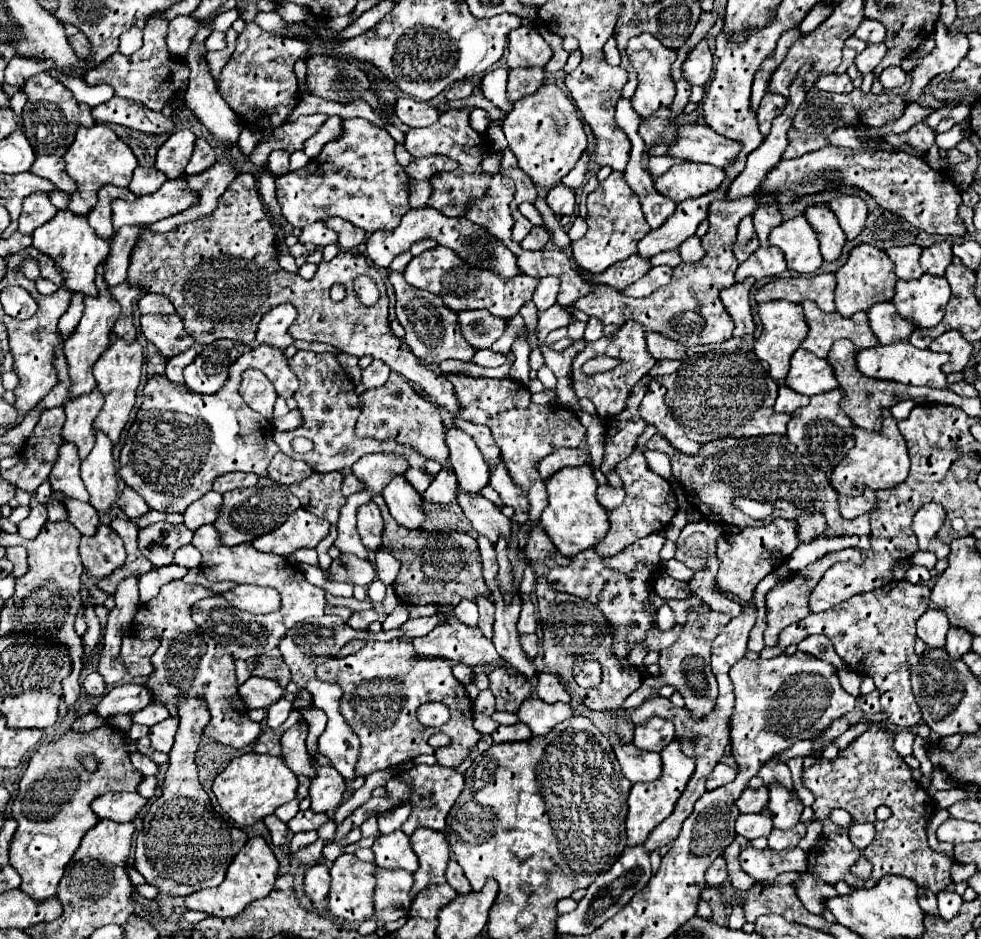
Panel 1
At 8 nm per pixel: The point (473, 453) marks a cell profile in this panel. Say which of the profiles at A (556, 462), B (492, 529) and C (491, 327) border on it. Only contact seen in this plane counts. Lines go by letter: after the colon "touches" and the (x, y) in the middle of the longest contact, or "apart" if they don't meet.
A: apart
B: touches (467, 492)
C: apart

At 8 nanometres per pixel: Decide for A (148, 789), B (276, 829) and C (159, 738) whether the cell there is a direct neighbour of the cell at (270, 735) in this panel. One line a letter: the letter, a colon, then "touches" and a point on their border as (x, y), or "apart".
A: apart
B: apart
C: apart

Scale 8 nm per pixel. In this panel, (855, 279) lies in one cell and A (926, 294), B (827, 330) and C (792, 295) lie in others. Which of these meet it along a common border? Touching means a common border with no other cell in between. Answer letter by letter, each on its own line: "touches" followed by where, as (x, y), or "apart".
A: touches (894, 291)
B: touches (850, 316)
C: touches (834, 291)

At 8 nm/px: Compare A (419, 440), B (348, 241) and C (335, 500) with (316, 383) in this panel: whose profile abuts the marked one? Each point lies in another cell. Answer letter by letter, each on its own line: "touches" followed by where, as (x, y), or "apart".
A: touches (394, 440)
B: apart
C: touches (326, 473)

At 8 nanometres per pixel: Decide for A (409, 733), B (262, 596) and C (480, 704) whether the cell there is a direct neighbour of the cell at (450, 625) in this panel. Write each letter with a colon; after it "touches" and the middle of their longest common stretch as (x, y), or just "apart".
A: touches (428, 656)
B: apart
C: apart

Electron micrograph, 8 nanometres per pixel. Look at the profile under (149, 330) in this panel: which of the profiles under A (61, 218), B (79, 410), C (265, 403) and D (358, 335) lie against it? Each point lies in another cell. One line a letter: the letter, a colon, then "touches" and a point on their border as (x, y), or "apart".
A: apart
B: apart
C: apart
D: touches (184, 327)

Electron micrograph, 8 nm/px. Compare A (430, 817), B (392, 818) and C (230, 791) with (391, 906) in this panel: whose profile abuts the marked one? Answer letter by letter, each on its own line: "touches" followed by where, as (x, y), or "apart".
A: apart
B: apart
C: apart

